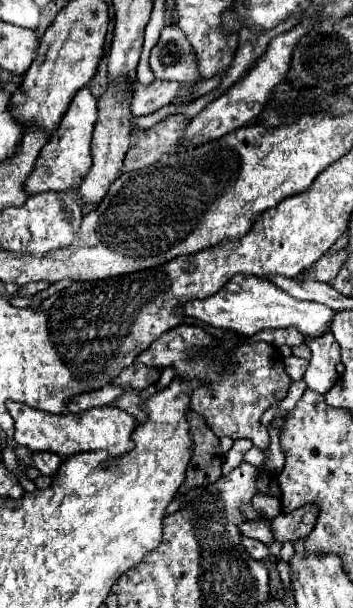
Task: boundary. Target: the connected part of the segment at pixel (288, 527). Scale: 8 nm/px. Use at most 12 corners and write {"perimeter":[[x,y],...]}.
{"perimeter":[[313,505],[269,521],[275,541],[295,543],[315,527]]}

